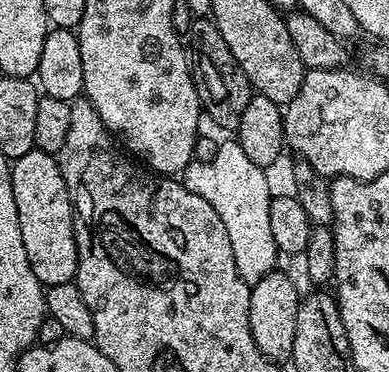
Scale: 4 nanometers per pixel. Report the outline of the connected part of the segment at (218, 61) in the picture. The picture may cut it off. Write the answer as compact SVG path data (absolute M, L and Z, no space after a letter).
M211 18L194 19L187 36L193 39L193 48L197 51L195 79L204 115L211 122L235 130L239 126L239 118L243 118L243 110L247 110L247 102L255 94L247 74L243 74L239 62L235 62L235 54L231 54L227 42L223 42L223 34L219 34L219 26L215 26Z

